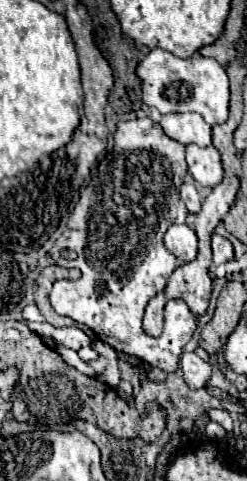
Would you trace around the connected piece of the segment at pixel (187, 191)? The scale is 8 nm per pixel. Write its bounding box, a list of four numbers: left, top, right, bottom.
[181,185,201,213]

